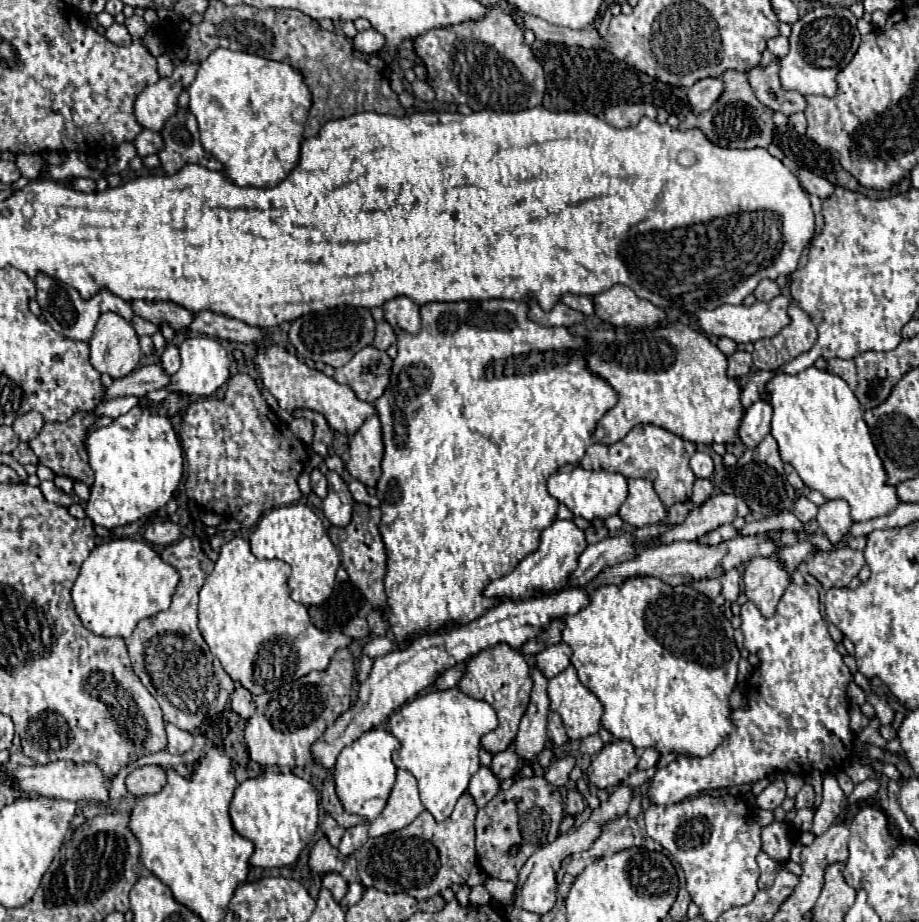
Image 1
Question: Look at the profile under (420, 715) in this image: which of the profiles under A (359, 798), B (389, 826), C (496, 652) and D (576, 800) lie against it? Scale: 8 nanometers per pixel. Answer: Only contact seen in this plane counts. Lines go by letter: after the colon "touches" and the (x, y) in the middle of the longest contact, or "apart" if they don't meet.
A: touches (395, 749)
B: touches (417, 785)
C: touches (484, 701)
D: apart

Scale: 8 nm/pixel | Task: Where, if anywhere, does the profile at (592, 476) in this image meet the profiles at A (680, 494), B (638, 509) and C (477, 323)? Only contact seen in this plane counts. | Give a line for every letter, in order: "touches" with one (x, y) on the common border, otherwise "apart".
A: touches (604, 469)
B: touches (626, 496)
C: touches (548, 490)

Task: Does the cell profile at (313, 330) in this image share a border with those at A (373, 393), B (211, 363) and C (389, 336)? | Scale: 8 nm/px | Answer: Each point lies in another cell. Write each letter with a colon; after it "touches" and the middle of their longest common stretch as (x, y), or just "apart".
A: touches (353, 355)
B: apart
C: touches (374, 334)

